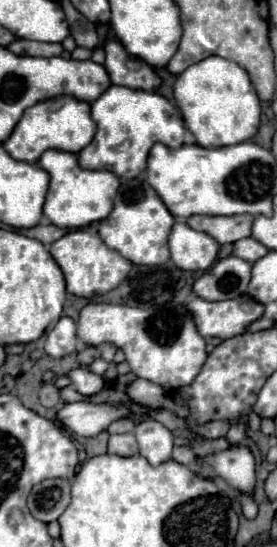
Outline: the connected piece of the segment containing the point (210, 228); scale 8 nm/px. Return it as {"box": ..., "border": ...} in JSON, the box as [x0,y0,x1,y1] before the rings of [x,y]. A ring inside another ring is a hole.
{"box":[186,214,254,244],"border":[[[236,214],[236,216],[190,216],[186,224],[200,232],[210,234],[218,244],[232,244],[250,236],[254,216]]]}

